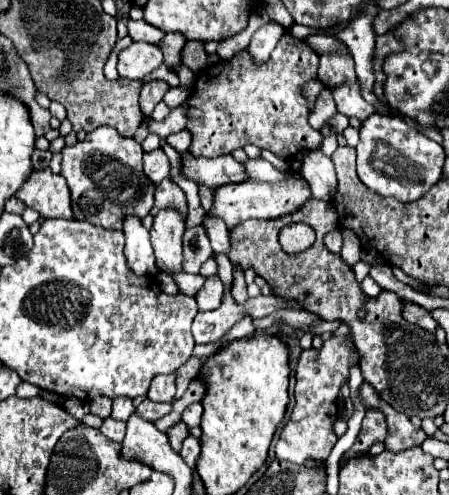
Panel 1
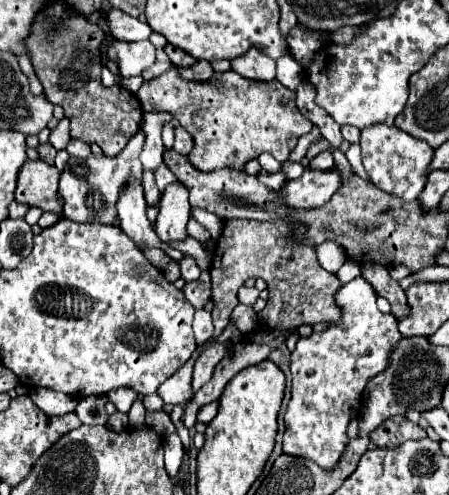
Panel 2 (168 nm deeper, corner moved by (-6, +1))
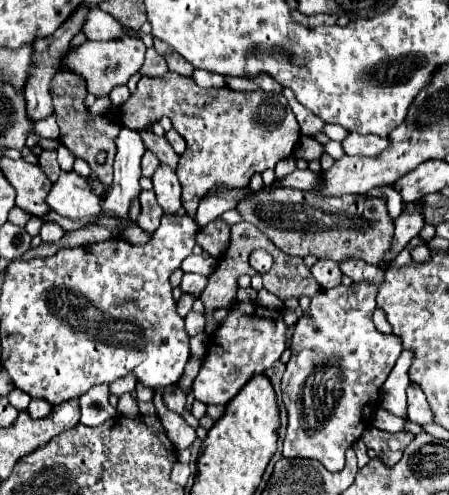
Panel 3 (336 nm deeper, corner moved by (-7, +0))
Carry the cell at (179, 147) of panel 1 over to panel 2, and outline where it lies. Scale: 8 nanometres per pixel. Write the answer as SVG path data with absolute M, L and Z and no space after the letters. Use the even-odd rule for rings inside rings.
M176 127L176 141L174 141L174 151L182 153L182 155L188 155L192 151L194 143L192 143L192 137L188 131L184 131L182 127Z

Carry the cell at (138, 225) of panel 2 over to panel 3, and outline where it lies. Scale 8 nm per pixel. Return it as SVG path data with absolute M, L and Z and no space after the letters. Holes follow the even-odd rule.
M121 128L119 136L115 138L117 154L113 162L113 184L105 186L107 196L103 198L103 208L117 212L121 218L127 218L129 204L135 196L141 194L139 178L141 178L141 156L145 152L141 134L131 128Z

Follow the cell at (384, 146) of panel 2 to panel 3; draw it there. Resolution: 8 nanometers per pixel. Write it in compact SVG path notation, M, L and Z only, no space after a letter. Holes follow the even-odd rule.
M349 134L341 146L345 154L351 156L377 156L387 148L389 140L387 138L379 138L379 136L361 136L361 134Z

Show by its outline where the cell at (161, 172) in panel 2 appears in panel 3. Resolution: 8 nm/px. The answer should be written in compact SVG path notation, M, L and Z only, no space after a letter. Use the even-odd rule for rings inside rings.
M147 150L147 152L143 154L143 160L141 160L141 174L143 174L143 176L147 176L147 178L151 178L157 166L159 166L157 156L155 156L153 152L149 152L149 150Z

